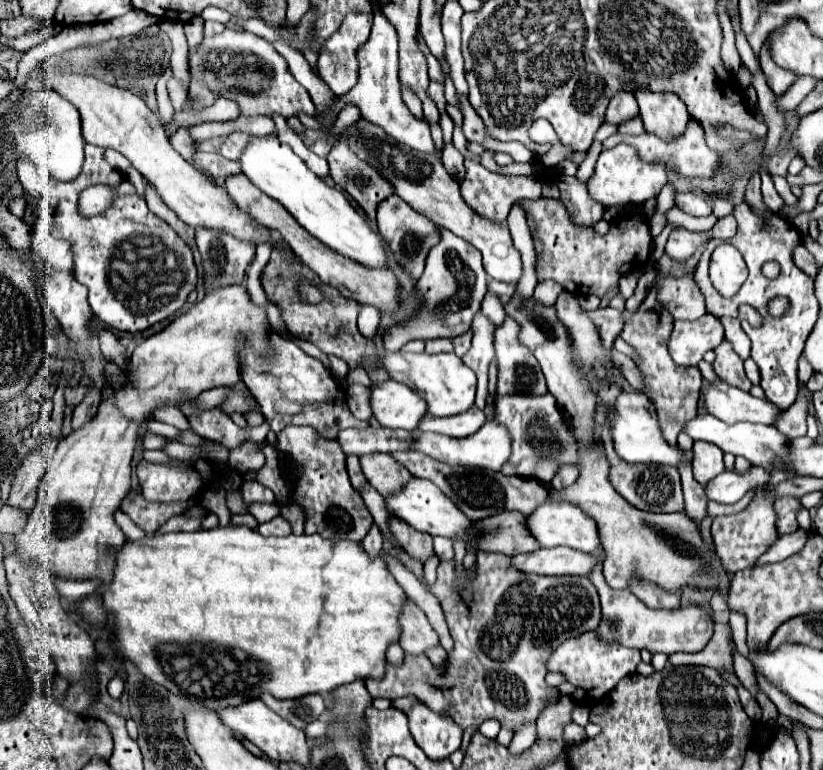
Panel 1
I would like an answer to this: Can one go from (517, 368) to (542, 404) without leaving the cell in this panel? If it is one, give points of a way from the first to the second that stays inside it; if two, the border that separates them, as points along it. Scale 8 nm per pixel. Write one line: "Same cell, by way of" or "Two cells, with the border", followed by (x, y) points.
Two cells, with the border (497, 396), (512, 393), (544, 394), (547, 393), (547, 391)

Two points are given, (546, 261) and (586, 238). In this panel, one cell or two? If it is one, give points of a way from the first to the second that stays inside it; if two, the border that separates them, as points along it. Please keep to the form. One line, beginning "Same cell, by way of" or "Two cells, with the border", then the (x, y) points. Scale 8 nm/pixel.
Same cell, by way of (571, 265)

